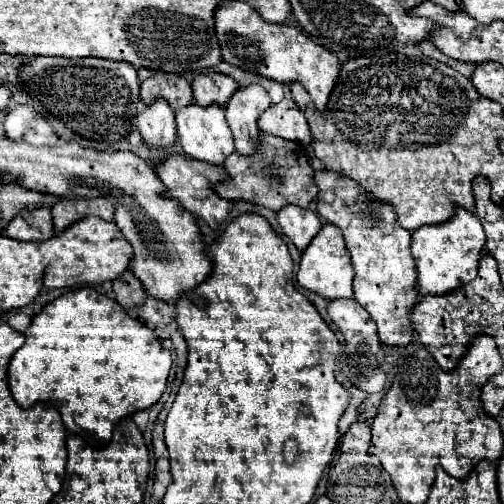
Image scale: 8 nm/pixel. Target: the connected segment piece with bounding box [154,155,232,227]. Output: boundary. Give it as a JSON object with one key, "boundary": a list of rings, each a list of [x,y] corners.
{"boundary":[[[168,155],[164,161],[154,165],[154,171],[166,187],[166,193],[164,193],[166,199],[176,199],[186,211],[190,211],[196,217],[202,217],[212,227],[216,223],[222,223],[226,219],[228,211],[232,209],[230,201],[218,197],[212,189],[214,181],[226,181],[226,171],[222,165],[198,161],[198,159],[192,159],[188,155]]]}

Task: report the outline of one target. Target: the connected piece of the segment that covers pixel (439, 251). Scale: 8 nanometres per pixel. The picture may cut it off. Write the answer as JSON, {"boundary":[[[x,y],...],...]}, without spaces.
{"boundary":[[[454,207],[454,215],[438,225],[424,225],[412,231],[412,257],[418,271],[418,291],[422,295],[442,295],[462,283],[470,283],[478,269],[480,251],[484,249],[484,229],[480,219],[462,207]]]}

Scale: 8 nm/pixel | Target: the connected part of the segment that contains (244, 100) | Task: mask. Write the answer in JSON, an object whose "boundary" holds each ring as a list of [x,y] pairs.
{"boundary":[[[250,83],[234,91],[230,101],[226,103],[226,121],[234,133],[236,149],[242,155],[254,153],[256,137],[258,137],[258,117],[260,113],[270,107],[270,95],[260,83]]]}

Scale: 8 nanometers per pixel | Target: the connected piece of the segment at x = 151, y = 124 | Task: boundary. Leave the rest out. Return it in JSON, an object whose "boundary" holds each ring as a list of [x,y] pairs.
{"boundary":[[[162,97],[154,99],[154,103],[142,105],[134,123],[142,133],[142,141],[150,147],[170,147],[176,141],[174,111]]]}

